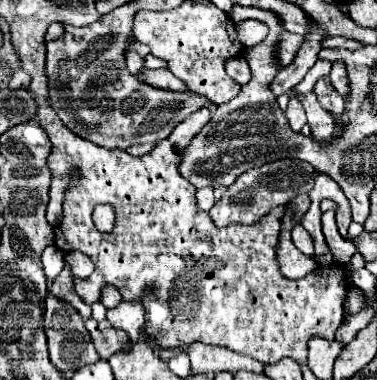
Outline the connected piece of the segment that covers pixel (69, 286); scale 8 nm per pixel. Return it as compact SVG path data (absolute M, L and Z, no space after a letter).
M66 265L66 267L60 271L60 275L52 281L50 293L56 295L56 297L62 299L62 301L68 301L72 307L76 307L78 313L80 313L84 319L90 319L92 309L90 309L90 305L86 305L86 303L78 297L76 289L74 289L74 277L72 277L72 271L70 271L68 265Z

